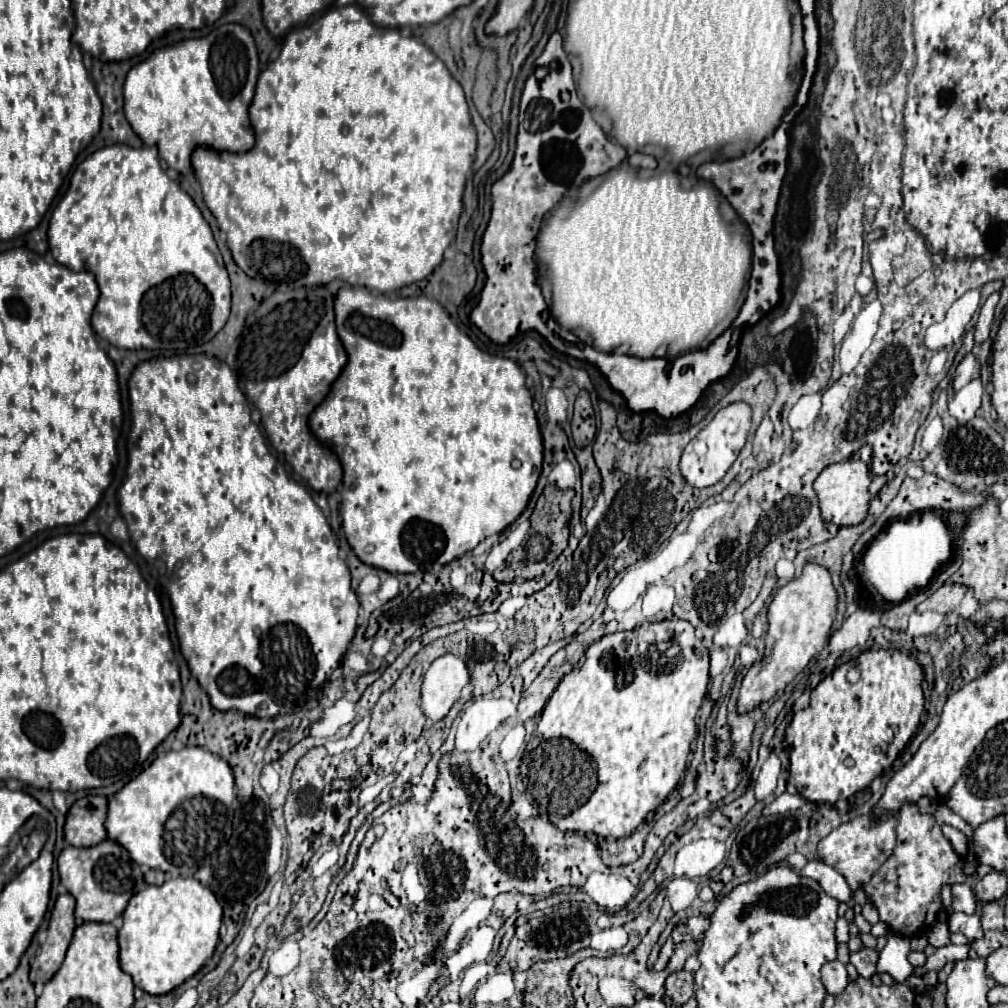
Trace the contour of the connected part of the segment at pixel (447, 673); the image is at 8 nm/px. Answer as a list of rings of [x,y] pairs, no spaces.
[[[444,654],[436,658],[422,682],[422,712],[426,718],[432,722],[442,720],[460,698],[460,692],[468,680],[470,672],[458,656]]]

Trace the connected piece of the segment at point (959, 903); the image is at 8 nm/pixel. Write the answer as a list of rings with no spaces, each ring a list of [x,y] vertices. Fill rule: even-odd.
[[[966,882],[952,886],[952,908],[956,912],[974,914],[974,910],[976,910],[976,898],[974,898],[972,888]]]

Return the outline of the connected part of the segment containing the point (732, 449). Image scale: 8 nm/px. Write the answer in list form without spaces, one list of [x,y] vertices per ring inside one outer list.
[[[732,402],[726,408],[722,408],[712,418],[712,422],[688,442],[688,446],[682,452],[680,470],[686,482],[692,484],[694,488],[706,488],[720,482],[728,472],[728,468],[734,464],[742,446],[746,444],[750,422],[752,422],[752,410],[750,406],[746,406],[746,402]]]

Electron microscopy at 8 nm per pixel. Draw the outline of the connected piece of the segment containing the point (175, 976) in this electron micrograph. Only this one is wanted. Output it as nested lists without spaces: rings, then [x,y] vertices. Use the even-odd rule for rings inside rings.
[[[168,878],[162,886],[146,886],[134,894],[122,918],[124,924],[118,930],[120,966],[132,976],[136,988],[158,996],[184,984],[212,956],[220,940],[222,906],[198,880]]]

